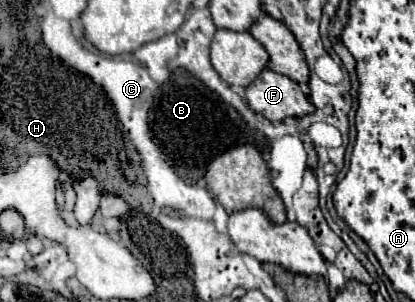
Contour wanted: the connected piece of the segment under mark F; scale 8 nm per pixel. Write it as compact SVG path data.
M264 70L246 88L246 102L254 112L266 116L272 122L286 120L286 116L300 118L316 110L310 98L302 94L298 82L274 70Z

